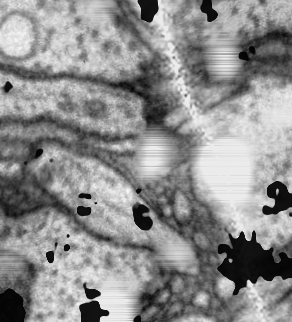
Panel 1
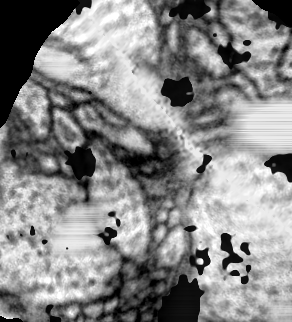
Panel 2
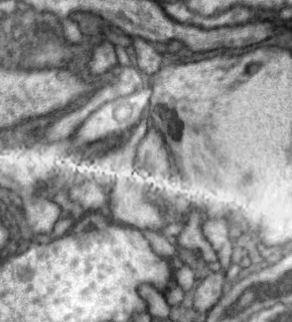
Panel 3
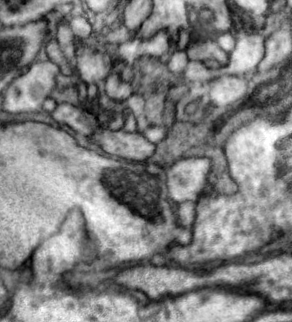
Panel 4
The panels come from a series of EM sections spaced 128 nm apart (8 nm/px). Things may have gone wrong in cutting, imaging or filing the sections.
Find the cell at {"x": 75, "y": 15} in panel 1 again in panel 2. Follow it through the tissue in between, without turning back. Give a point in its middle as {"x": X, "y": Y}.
{"x": 118, "y": 9}

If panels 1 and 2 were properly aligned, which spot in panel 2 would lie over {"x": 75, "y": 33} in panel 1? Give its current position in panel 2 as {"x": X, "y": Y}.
{"x": 156, "y": 21}

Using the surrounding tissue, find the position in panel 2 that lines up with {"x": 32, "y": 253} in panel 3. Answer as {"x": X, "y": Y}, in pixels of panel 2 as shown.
{"x": 1, "y": 183}

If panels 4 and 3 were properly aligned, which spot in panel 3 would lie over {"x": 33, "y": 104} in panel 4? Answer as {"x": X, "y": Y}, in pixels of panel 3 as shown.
{"x": 267, "y": 239}

